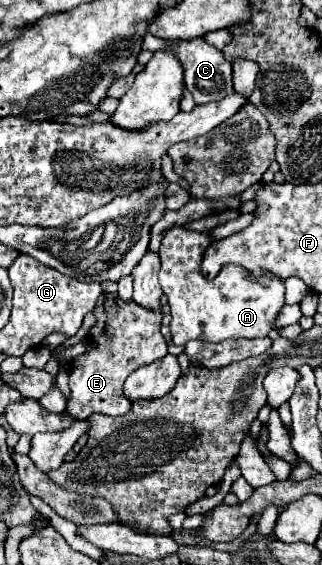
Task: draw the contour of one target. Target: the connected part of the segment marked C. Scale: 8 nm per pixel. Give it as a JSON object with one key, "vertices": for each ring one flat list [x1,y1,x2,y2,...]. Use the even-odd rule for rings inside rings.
{"vertices":[[147,34,143,38,143,50,159,50,161,46,173,46,173,50,177,52,181,64,185,66,185,84,187,84,187,90,193,94,195,98,195,104,205,104,205,102,213,102,213,100,219,100,219,98,225,98,225,96,231,96,235,90,233,90,233,72,231,72,231,64,223,58,223,54,207,44,203,38,195,38,195,40,187,40,187,42,171,42,171,40,159,40,157,36,151,36]]}

